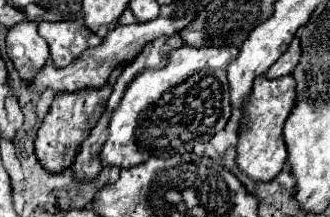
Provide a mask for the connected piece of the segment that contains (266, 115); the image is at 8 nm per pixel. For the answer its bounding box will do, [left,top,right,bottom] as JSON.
[237,76,295,182]

